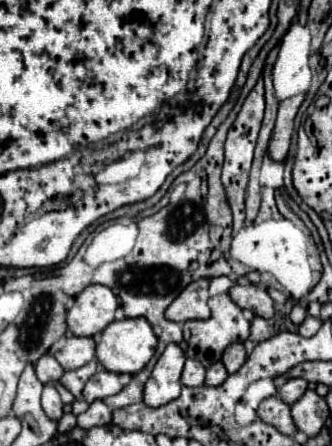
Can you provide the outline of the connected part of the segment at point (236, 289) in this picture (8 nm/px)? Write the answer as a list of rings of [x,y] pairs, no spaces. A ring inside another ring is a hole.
[[[236,283],[230,289],[230,297],[240,309],[250,309],[250,311],[254,311],[256,315],[260,315],[264,319],[270,319],[274,315],[274,301],[270,299],[268,291],[258,287],[258,285],[252,285],[252,283],[250,285],[240,285],[240,283]]]

